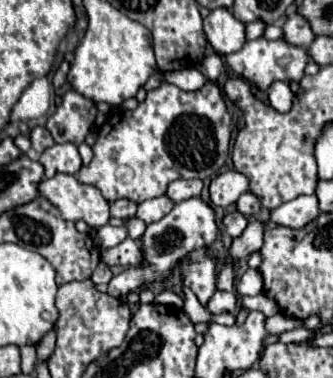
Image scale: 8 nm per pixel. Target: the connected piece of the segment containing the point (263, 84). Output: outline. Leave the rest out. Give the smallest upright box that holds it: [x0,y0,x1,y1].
[225,38,309,90]

